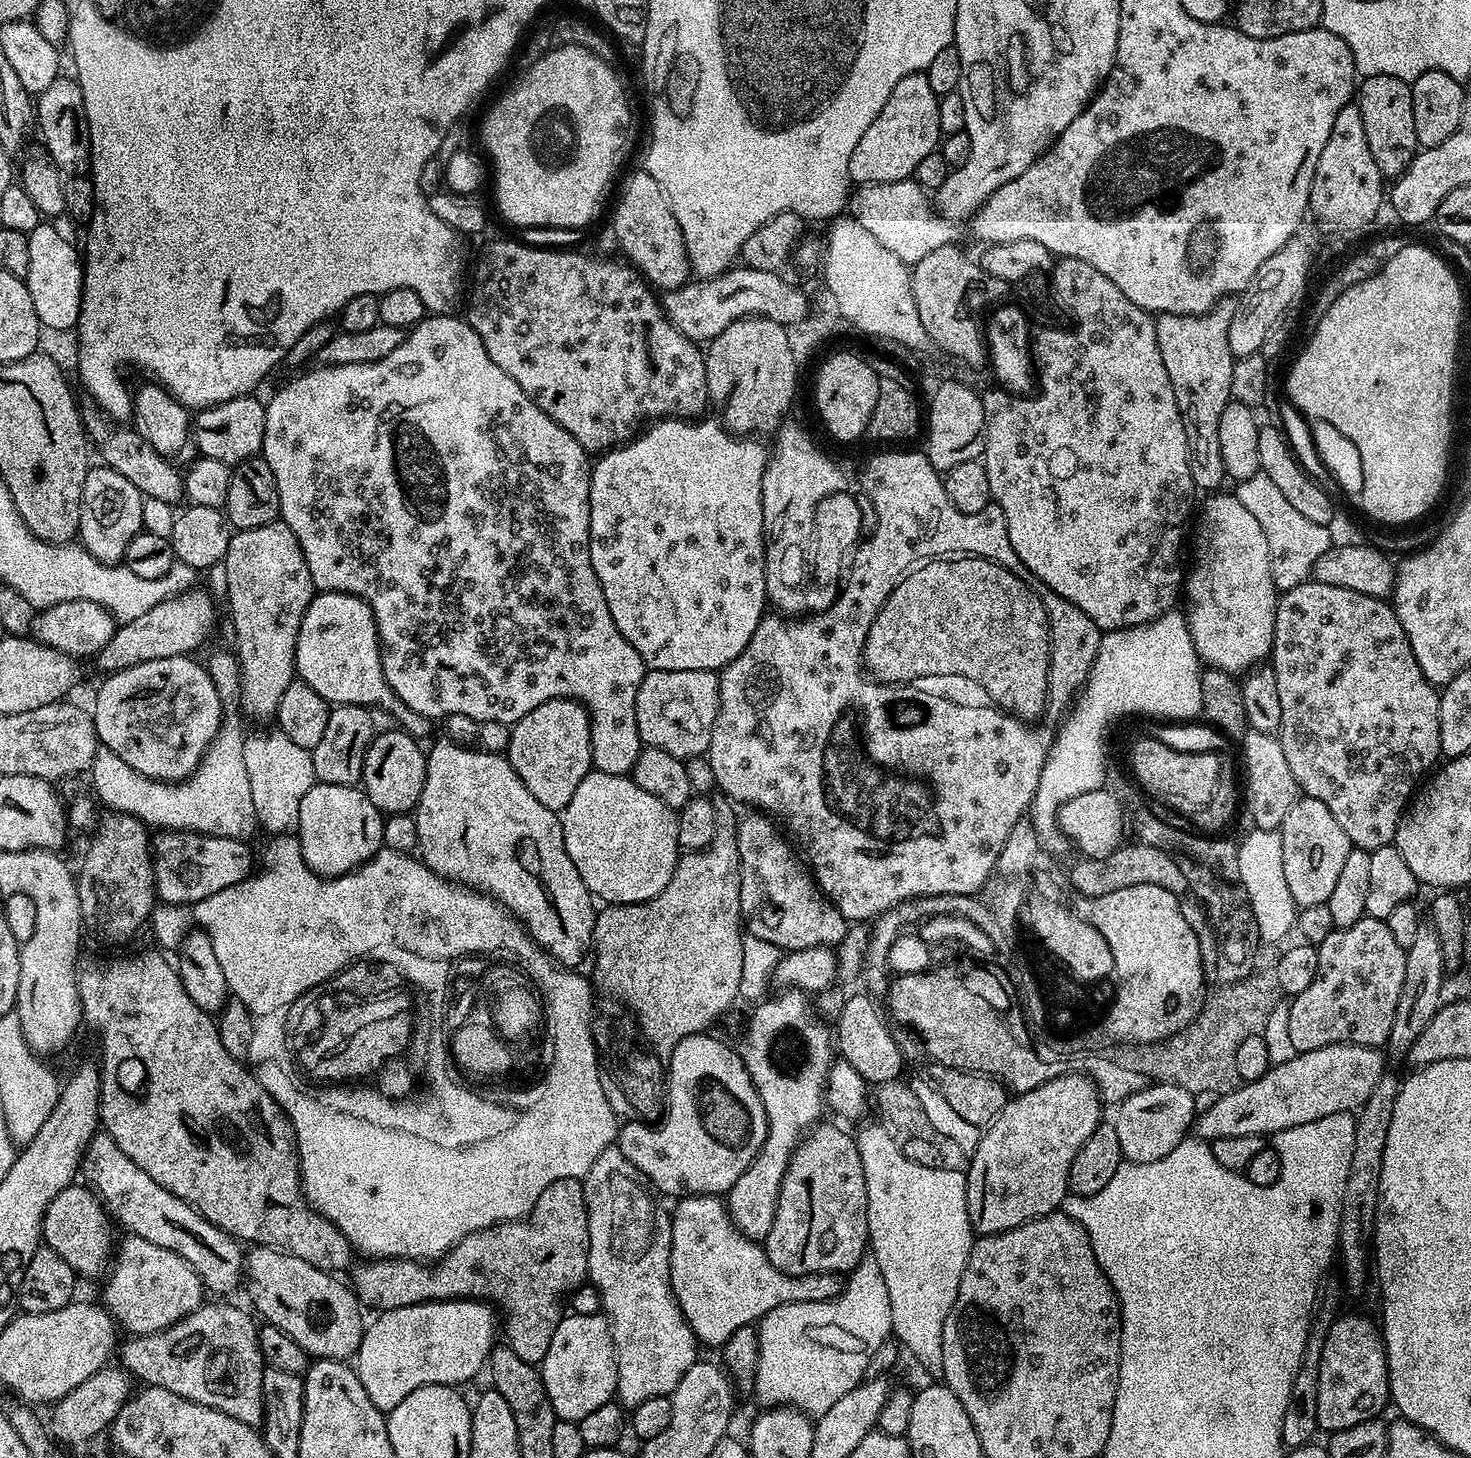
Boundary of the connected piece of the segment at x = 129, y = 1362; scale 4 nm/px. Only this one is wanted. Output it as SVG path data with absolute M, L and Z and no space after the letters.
M210 1304L189 1315L179 1326L159 1332L155 1336L132 1336L125 1344L123 1341L118 1348L118 1360L119 1356L121 1360L119 1363L123 1371L135 1379L137 1376L141 1385L170 1390L190 1402L198 1402L222 1414L230 1414L230 1418L238 1418L238 1422L253 1426L263 1425L262 1378L266 1365L260 1349L257 1321L252 1321L242 1309L235 1308L232 1304Z

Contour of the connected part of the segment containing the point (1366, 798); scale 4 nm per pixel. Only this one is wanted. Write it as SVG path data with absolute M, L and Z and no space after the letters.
M1342 586L1308 588L1308 592L1312 592L1312 596L1316 596L1316 600L1312 600L1312 604L1308 604L1308 608L1282 608L1278 604L1276 605L1276 625L1272 639L1270 666L1278 678L1278 698L1282 702L1282 722L1278 739L1281 750L1286 754L1286 763L1290 765L1290 774L1294 774L1296 779L1297 789L1304 796L1322 802L1322 806L1326 806L1326 810L1330 810L1330 814L1334 814L1334 818L1338 818L1338 826L1342 826L1342 830L1346 830L1346 838L1350 838L1353 846L1373 852L1395 841L1400 818L1404 815L1417 791L1416 779L1428 767L1431 769L1441 759L1440 739L1438 738L1440 692L1437 685L1431 684L1422 674L1422 670L1414 658L1414 650L1410 650L1406 630L1402 630L1402 622L1398 622L1396 609L1387 599L1379 600L1373 596L1358 594L1354 590L1346 590Z

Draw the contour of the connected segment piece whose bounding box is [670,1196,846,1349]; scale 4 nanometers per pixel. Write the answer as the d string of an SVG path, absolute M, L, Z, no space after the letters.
M686 1196L671 1209L672 1292L686 1322L701 1345L719 1349L742 1327L755 1325L764 1315L783 1304L833 1300L845 1291L845 1277L834 1272L787 1276L770 1262L767 1251L748 1239L728 1212L720 1196Z

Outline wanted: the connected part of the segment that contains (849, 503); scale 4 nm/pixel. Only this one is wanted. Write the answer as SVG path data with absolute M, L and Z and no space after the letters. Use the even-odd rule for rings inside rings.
M847 491L827 495L815 507L810 576L818 590L804 591L804 605L814 614L823 613L839 595L840 577L843 573L849 552L859 543L862 530L862 510L857 500ZM844 564L844 565L843 565ZM840 574L840 577L837 578Z

